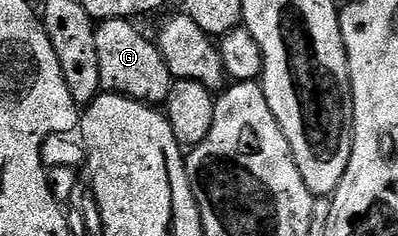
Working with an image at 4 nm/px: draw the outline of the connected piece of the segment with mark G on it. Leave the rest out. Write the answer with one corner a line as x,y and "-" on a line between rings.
104,19
95,26
102,91
135,99
137,103
165,104
176,80
170,74
157,42
151,36
149,39
136,24
129,19

